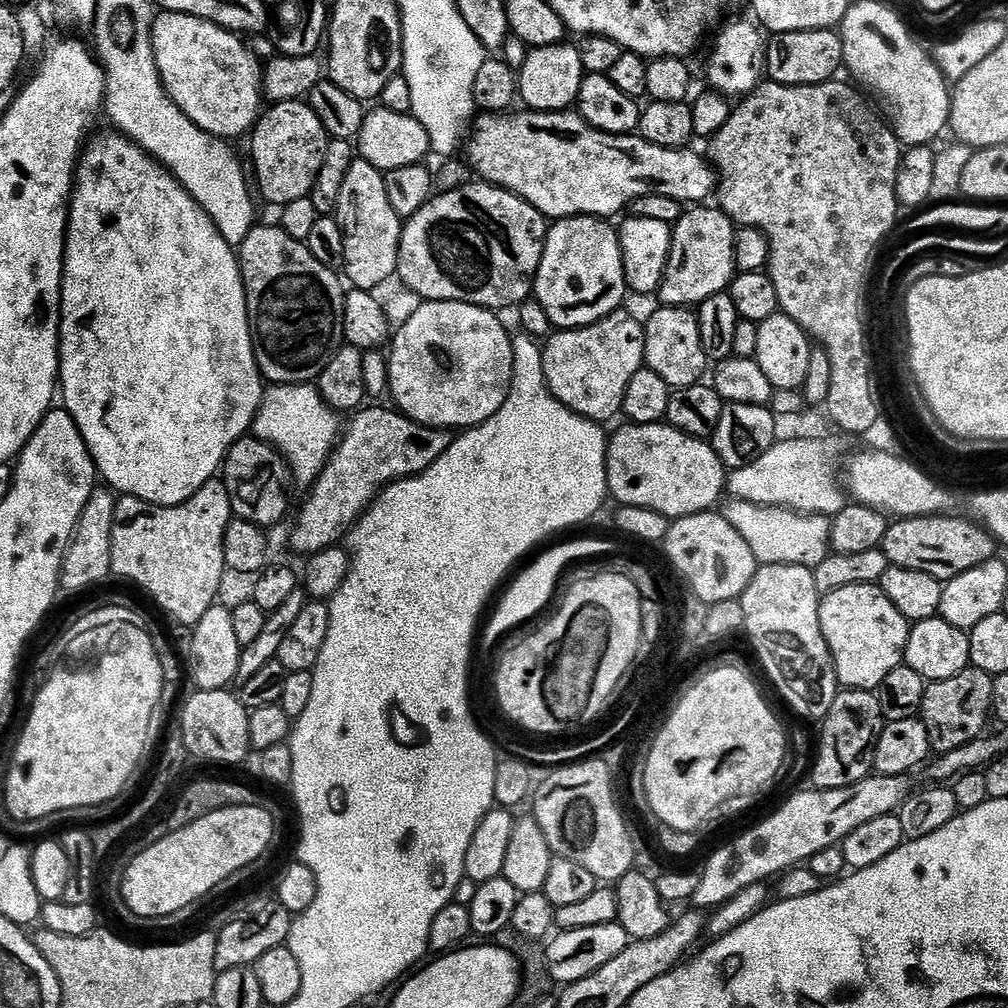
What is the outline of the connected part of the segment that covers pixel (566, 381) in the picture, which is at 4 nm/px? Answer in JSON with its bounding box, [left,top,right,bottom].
[543,310,645,422]

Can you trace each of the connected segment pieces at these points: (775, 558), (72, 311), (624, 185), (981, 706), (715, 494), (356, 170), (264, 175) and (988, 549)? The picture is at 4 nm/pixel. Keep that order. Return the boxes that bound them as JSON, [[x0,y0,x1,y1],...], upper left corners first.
[[722,499,832,569],[58,135,266,508],[466,110,718,221],[920,666,994,754],[608,425,726,518],[334,159,402,292],[250,100,330,206],[882,515,997,582]]

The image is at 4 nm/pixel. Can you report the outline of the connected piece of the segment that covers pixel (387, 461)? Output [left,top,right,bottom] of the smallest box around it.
[288,407,453,558]

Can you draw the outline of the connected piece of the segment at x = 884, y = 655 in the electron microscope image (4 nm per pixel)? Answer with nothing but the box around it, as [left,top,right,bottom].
[820,584,910,692]

